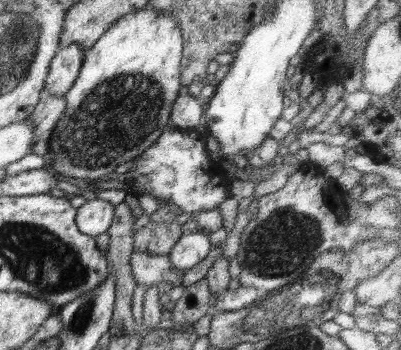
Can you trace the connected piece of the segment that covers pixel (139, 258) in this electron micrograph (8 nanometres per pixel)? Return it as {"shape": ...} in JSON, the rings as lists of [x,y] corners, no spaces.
{"shape":[[[135,250],[130,255],[130,266],[136,282],[148,287],[154,287],[164,281],[176,281],[178,275],[184,276],[178,268],[172,266],[168,255]]]}

